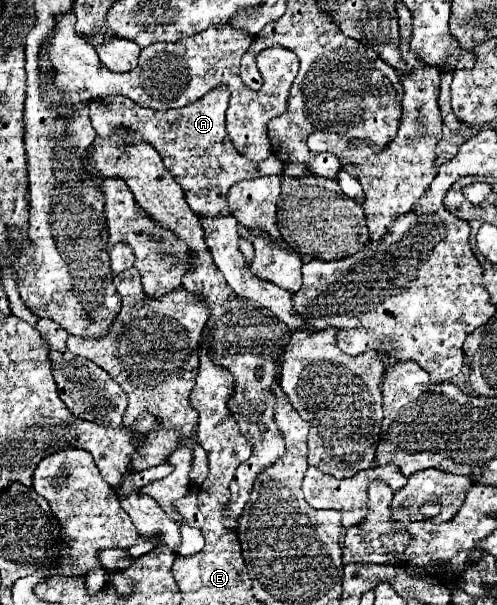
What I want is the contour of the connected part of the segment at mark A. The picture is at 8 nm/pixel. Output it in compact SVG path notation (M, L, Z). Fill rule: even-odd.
M219 86L209 94L205 94L203 98L199 98L197 102L177 110L159 112L151 108L141 108L133 100L119 94L93 100L89 104L89 110L93 128L101 138L109 138L119 128L123 128L137 134L137 138L149 142L181 184L191 210L195 214L213 218L231 214L229 206L225 204L225 192L229 192L229 188L235 182L283 172L283 162L277 160L275 156L269 156L263 162L253 162L233 148L225 128L227 106L229 106L229 90L225 86Z

